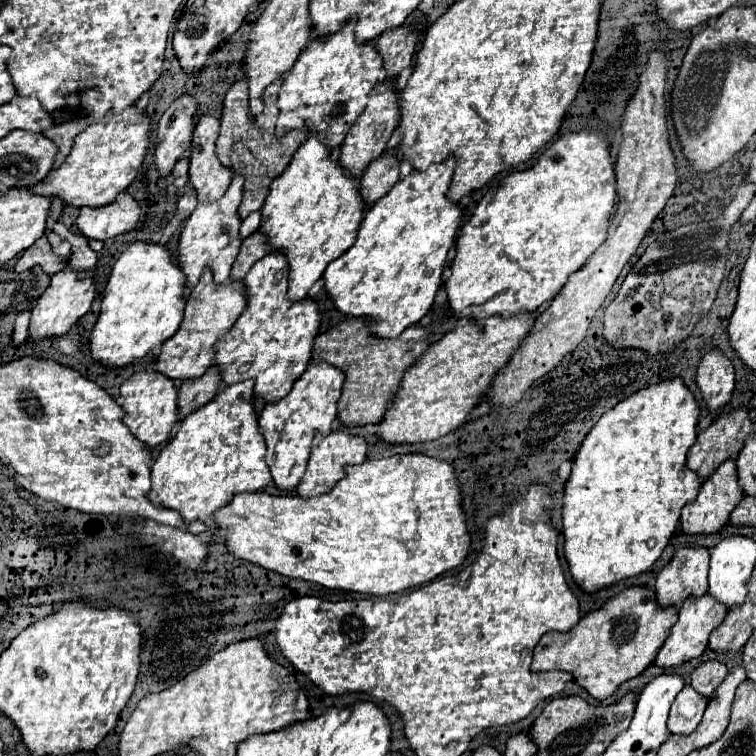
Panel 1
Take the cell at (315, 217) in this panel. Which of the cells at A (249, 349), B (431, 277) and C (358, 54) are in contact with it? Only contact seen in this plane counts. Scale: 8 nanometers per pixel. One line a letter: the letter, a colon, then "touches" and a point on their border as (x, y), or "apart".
A: touches (288, 276)
B: touches (349, 246)
C: touches (323, 142)

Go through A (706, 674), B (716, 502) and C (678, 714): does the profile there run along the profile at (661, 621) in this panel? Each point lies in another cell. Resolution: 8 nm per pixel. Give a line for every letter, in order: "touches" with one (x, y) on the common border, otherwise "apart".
A: apart
B: apart
C: apart

